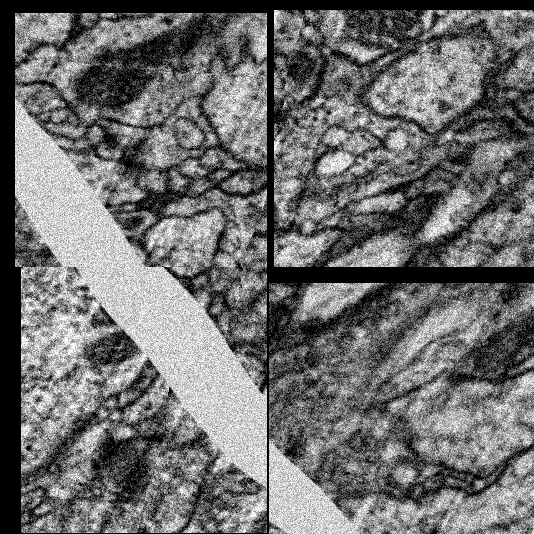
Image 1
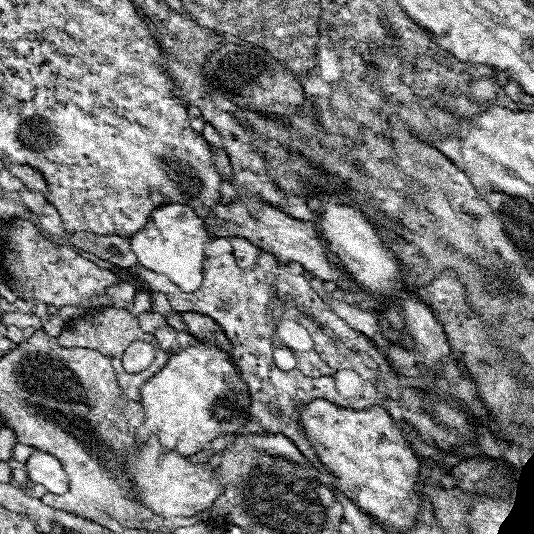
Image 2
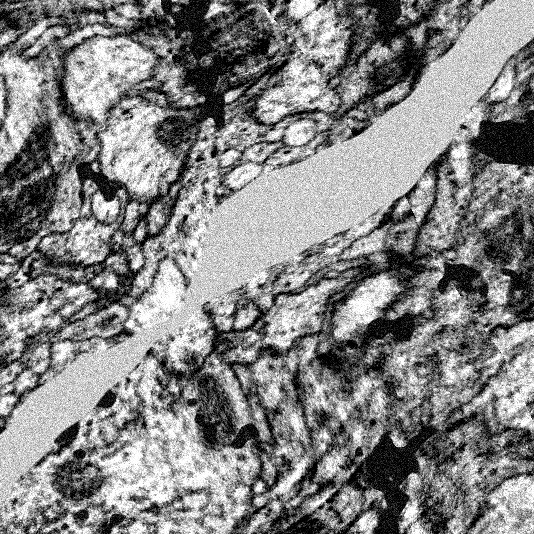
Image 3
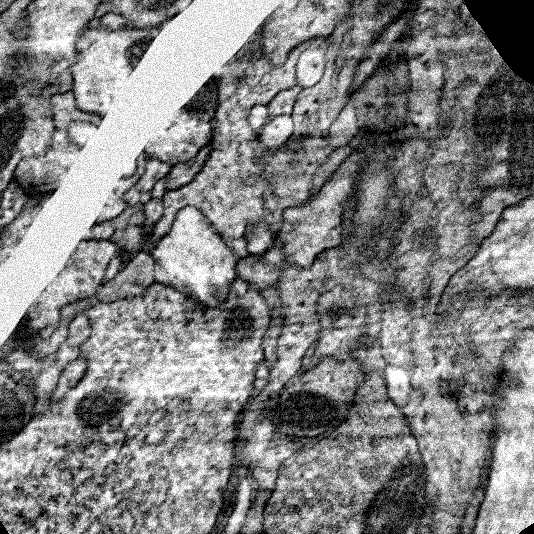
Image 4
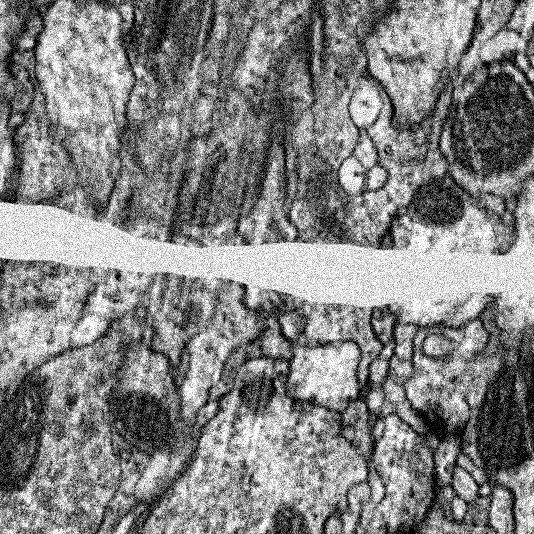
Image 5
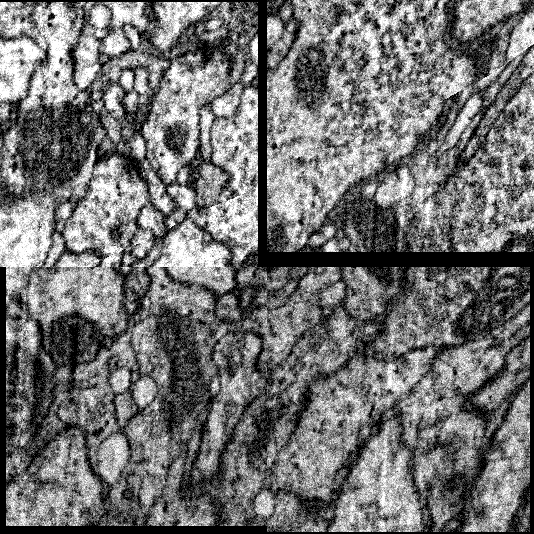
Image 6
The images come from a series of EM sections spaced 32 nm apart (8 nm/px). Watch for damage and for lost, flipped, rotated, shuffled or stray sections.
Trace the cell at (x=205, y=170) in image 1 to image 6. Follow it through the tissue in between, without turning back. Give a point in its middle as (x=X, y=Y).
(x=153, y=219)

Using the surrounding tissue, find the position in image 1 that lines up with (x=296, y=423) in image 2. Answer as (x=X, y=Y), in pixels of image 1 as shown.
(x=368, y=82)

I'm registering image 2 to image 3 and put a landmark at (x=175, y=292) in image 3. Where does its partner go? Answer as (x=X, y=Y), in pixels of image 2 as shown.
(x=187, y=269)

